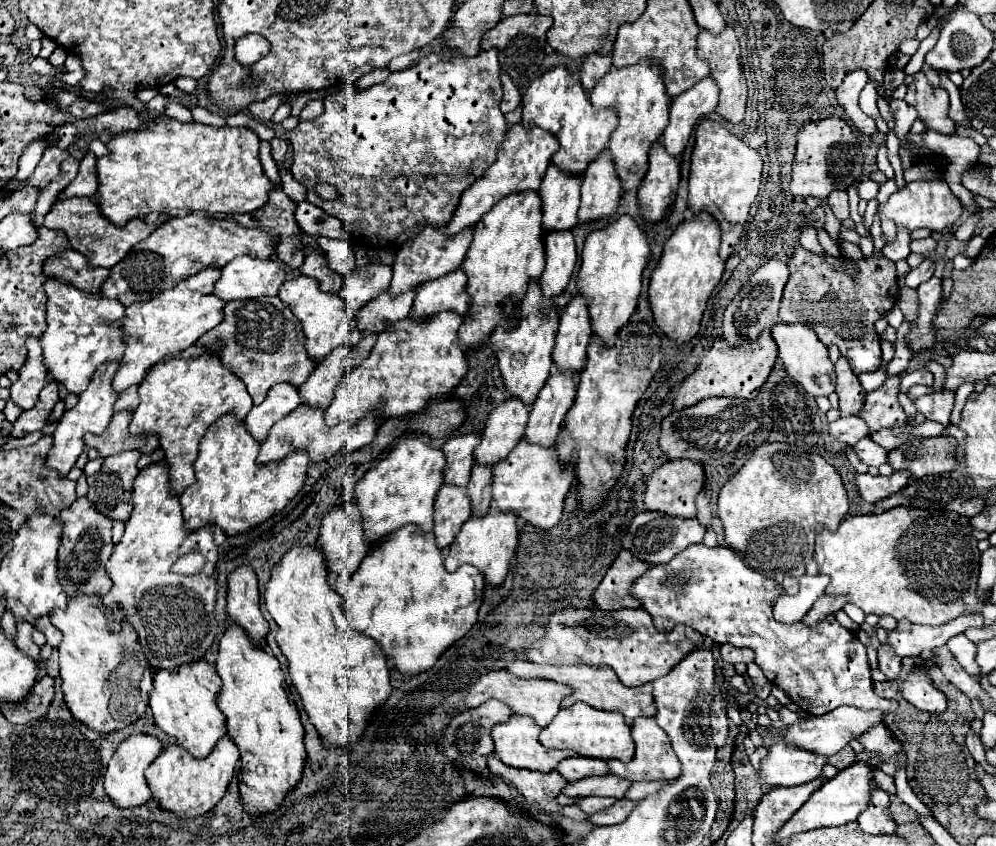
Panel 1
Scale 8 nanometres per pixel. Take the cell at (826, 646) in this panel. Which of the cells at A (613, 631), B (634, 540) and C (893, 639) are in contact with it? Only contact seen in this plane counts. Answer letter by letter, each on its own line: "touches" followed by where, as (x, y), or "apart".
A: touches (673, 627)
B: touches (676, 554)
C: apart

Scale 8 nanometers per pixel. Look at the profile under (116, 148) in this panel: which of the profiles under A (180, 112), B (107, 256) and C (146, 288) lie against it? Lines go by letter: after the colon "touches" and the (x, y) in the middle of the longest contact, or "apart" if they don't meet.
A: touches (177, 119)
B: touches (113, 221)
C: touches (210, 213)

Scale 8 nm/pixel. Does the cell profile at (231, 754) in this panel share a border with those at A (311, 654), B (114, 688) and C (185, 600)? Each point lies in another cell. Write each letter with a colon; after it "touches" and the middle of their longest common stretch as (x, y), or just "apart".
A: apart
B: apart
C: apart

